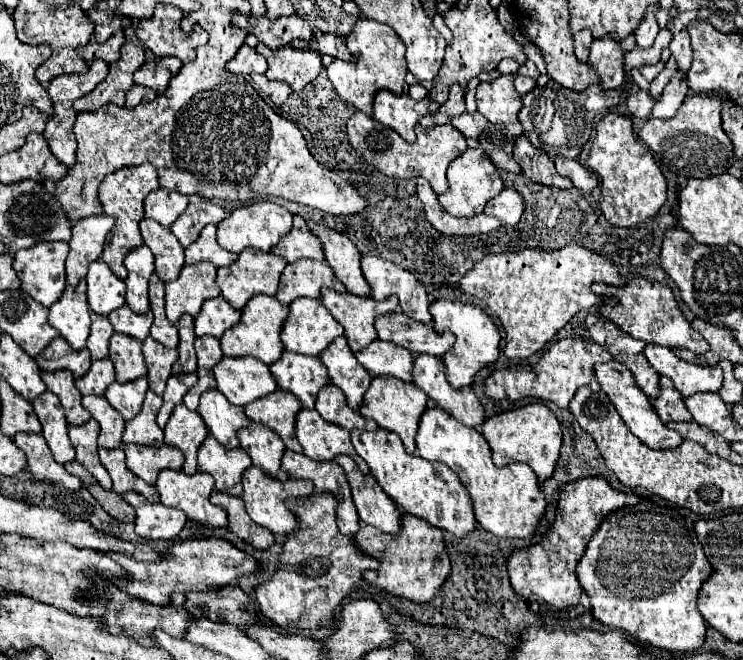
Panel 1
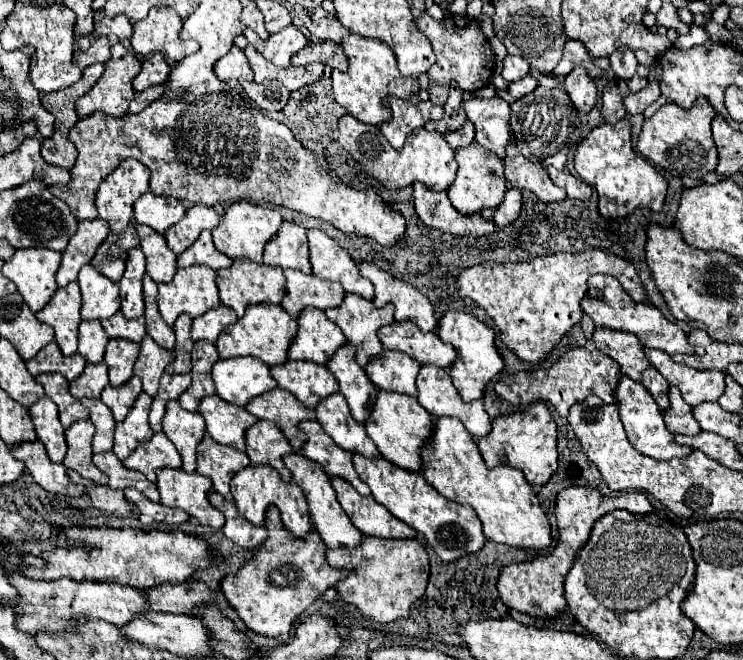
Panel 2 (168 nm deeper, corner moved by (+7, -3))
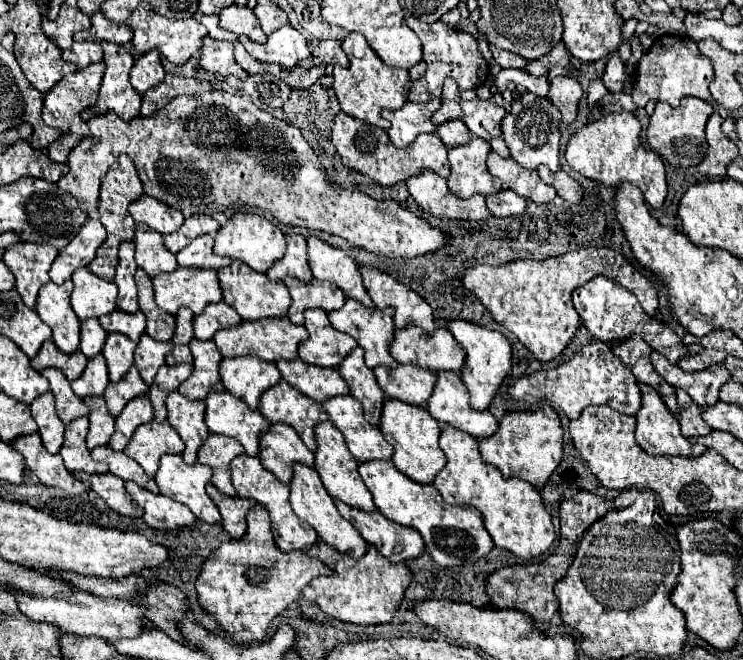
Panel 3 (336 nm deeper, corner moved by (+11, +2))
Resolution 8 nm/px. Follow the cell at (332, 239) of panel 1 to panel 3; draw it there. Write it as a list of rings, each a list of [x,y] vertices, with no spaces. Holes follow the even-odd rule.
[[[308,236],[308,262],[316,280],[326,280],[344,292],[346,298],[356,298],[364,306],[372,308],[372,300],[362,284],[362,276],[358,272],[356,262],[340,248],[330,246],[328,242]]]

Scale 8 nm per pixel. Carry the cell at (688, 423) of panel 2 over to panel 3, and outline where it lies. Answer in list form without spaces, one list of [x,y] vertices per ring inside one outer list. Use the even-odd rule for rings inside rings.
[[[676,390],[676,396],[678,396],[678,412],[680,412],[680,428],[682,428],[682,434],[686,438],[690,436],[708,436],[712,432],[712,428],[708,428],[708,424],[702,420],[700,416],[700,408],[696,408],[696,404],[692,404],[690,396],[684,392],[684,390]]]

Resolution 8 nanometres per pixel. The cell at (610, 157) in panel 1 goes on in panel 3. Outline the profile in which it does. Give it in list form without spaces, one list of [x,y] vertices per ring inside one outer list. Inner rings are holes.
[[[614,112],[608,116],[602,116],[600,120],[594,120],[580,128],[566,146],[566,162],[572,170],[580,172],[584,178],[616,188],[622,182],[630,182],[640,188],[644,194],[644,200],[652,208],[660,208],[666,198],[666,174],[664,164],[658,154],[642,146],[640,142],[642,126],[638,118],[632,112]]]

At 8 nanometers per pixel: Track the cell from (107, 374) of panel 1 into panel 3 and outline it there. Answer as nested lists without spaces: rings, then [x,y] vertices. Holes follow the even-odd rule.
[[[98,354],[96,358],[88,360],[88,366],[82,372],[82,376],[72,380],[70,384],[72,384],[74,394],[80,396],[80,398],[84,398],[84,396],[102,396],[102,392],[108,384],[108,370],[106,370],[104,356]]]

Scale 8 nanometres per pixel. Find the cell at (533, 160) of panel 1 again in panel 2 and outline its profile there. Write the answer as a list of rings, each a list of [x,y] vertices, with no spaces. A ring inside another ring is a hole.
[[[516,147],[506,149],[504,167],[506,167],[506,181],[510,183],[510,187],[528,189],[540,201],[546,201],[546,203],[566,199],[566,193],[550,181],[546,169],[542,169],[542,167],[534,165],[532,161],[528,161],[526,157],[522,157]]]

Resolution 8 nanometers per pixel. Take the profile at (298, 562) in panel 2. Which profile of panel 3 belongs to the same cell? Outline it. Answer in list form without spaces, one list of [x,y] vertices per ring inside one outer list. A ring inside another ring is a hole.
[[[256,504],[250,512],[248,512],[248,530],[244,534],[244,538],[222,544],[216,552],[210,554],[210,558],[204,562],[202,572],[196,580],[196,590],[198,590],[198,598],[200,604],[212,612],[218,618],[218,624],[236,640],[236,642],[260,642],[268,636],[268,626],[270,622],[284,612],[292,602],[296,602],[302,594],[302,588],[308,586],[314,578],[318,576],[328,576],[332,574],[332,570],[320,562],[318,558],[308,556],[304,550],[292,550],[292,552],[282,552],[278,550],[274,538],[272,538],[272,530],[270,530],[270,518],[268,518],[268,510],[260,504]]]

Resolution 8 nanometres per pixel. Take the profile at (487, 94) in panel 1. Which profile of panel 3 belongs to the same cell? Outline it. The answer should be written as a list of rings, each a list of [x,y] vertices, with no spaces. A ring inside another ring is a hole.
[[[474,98],[474,100],[468,100],[468,102],[462,100],[460,106],[464,110],[462,120],[468,126],[470,134],[480,136],[488,142],[502,136],[500,120],[506,114],[506,110],[502,106],[498,106],[492,100],[480,100],[480,98]]]

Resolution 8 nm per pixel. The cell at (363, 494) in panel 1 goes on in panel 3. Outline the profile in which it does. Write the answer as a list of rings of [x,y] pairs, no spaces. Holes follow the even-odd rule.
[[[336,500],[340,514],[362,534],[362,538],[376,546],[388,560],[402,562],[410,558],[418,558],[424,552],[424,540],[414,528],[404,528],[400,524],[392,524],[380,512],[364,512]]]

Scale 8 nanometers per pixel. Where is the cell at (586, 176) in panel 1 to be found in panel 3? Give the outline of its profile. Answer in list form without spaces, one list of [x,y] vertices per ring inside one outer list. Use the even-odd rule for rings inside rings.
[[[540,166],[538,174],[544,182],[554,186],[558,196],[562,196],[564,200],[568,200],[568,202],[580,202],[582,200],[584,188],[572,176],[568,176],[564,170],[552,172],[552,170],[548,170],[548,166]]]

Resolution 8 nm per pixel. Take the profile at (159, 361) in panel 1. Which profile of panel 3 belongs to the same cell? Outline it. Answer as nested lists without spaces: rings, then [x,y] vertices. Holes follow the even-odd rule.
[[[144,334],[140,338],[136,352],[134,352],[134,366],[138,368],[138,372],[146,384],[154,382],[154,376],[156,376],[158,368],[164,364],[164,358],[170,350],[172,350],[170,342],[152,340],[148,334]]]

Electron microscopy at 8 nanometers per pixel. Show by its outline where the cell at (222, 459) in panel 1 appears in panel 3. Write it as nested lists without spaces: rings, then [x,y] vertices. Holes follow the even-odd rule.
[[[210,434],[200,446],[198,462],[212,468],[212,484],[226,496],[236,496],[236,490],[230,482],[230,462],[242,452],[244,448],[240,446],[240,442],[218,434]]]

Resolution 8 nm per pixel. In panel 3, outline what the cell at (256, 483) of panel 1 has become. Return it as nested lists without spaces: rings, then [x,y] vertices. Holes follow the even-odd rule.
[[[240,454],[232,460],[230,464],[230,472],[232,472],[232,484],[236,488],[236,494],[240,498],[254,498],[258,504],[264,504],[270,512],[270,518],[272,518],[272,534],[274,534],[274,540],[278,544],[278,548],[282,552],[290,552],[290,550],[302,550],[310,544],[314,544],[318,540],[318,534],[316,530],[302,522],[290,508],[290,502],[288,502],[288,494],[290,494],[290,488],[286,484],[282,484],[272,472],[268,472],[262,464],[260,464],[260,458],[258,456],[248,456],[248,454]]]

